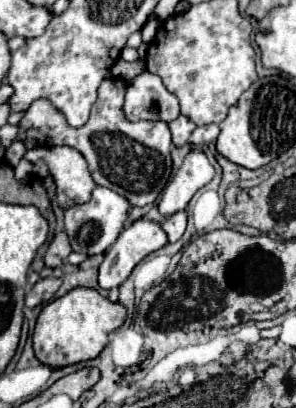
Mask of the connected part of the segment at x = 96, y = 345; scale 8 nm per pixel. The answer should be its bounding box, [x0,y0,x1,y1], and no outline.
[32,288,126,370]

